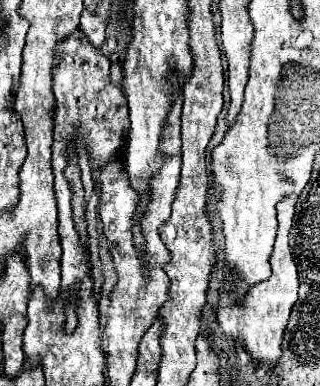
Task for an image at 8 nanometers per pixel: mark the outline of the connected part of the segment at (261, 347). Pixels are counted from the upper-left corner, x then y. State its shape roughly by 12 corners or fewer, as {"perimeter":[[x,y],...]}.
{"perimeter":[[297,196],[277,204],[271,278],[217,312],[253,364],[277,366],[299,274],[289,250]]}

